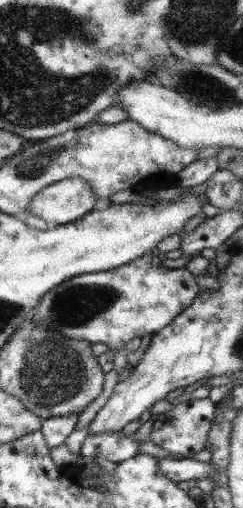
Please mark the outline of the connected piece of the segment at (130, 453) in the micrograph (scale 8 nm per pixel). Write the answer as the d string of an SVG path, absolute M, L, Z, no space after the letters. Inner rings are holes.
M93 433L87 435L81 443L79 455L91 459L105 459L111 463L123 463L125 459L135 457L139 447L141 441L137 441L133 435L123 437L121 433Z

